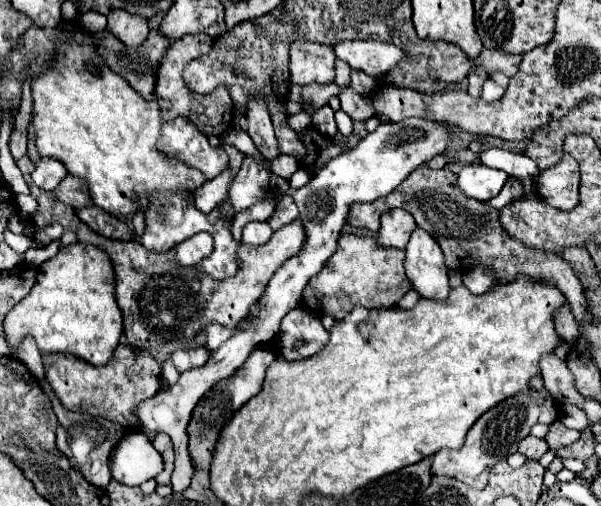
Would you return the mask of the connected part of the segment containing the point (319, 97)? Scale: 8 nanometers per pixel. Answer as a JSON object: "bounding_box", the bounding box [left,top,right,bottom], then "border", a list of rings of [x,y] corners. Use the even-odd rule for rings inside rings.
{"bounding_box":[289,84,341,114],"border":[[[327,84],[327,86],[309,86],[309,88],[301,88],[301,86],[291,86],[289,88],[289,100],[293,102],[305,102],[309,106],[305,106],[305,112],[313,114],[317,108],[325,106],[329,102],[331,96],[337,96],[341,90],[337,84]]]}

